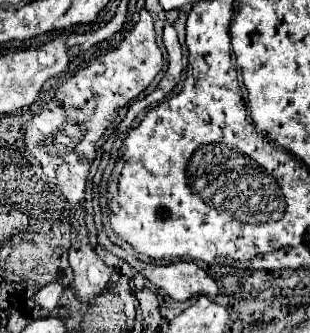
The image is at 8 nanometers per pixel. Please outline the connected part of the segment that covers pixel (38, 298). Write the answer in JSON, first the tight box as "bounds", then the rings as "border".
{"bounds":[34,281,62,311],"border":[[[58,281],[54,283],[48,283],[46,287],[42,287],[36,295],[34,295],[34,301],[36,301],[36,307],[38,309],[44,309],[44,311],[52,311],[58,303],[58,297],[62,295],[62,285]]]}

